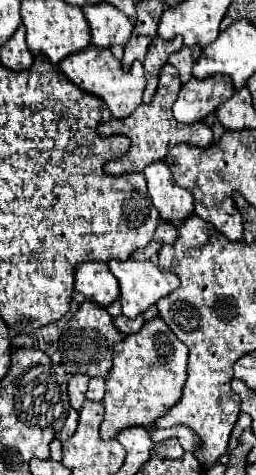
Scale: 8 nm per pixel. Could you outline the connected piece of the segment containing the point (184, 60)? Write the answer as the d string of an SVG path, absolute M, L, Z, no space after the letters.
M183 45L179 49L179 53L169 55L169 63L177 67L179 77L181 77L181 83L187 83L191 79L191 67L197 61L199 55L201 55L201 49L199 47L187 47L187 45Z

